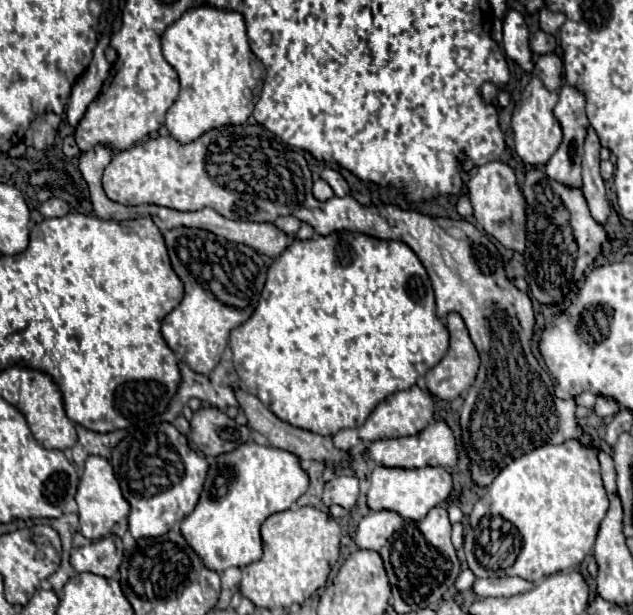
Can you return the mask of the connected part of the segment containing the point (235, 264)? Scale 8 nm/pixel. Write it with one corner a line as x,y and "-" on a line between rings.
200,228
166,230
164,240
172,268
184,284
184,298
162,320
162,336
194,372
208,374
218,364
230,330
246,322
258,306
266,264
250,246
228,242

